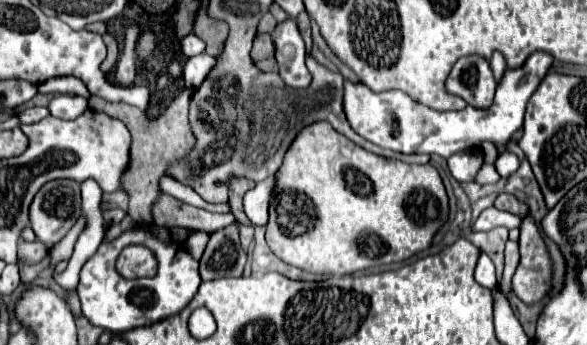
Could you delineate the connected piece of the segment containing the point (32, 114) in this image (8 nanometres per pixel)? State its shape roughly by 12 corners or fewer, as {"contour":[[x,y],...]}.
{"contour":[[26,108],[18,114],[20,124],[36,124],[50,112],[46,108]]}

